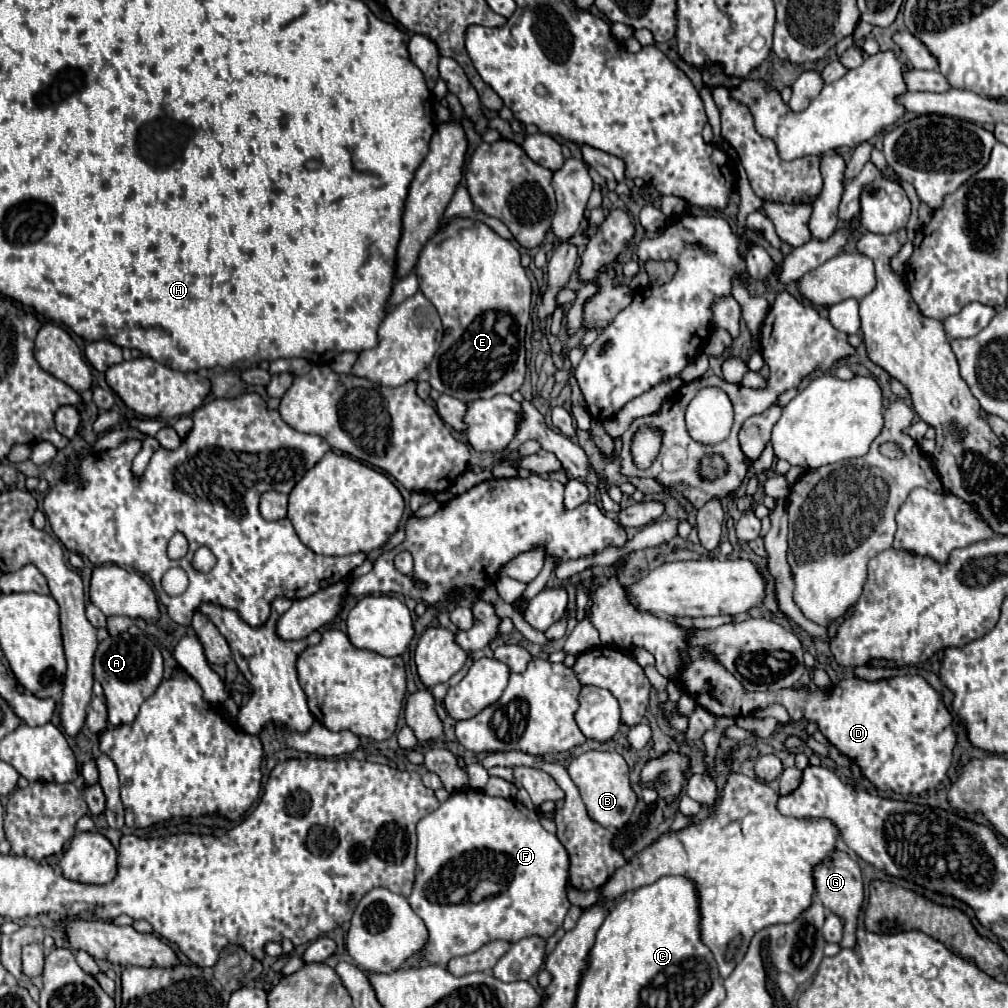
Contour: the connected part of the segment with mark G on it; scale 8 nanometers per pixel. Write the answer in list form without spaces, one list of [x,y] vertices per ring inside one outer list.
[[[835,850],[821,864],[815,866],[813,880],[815,880],[815,898],[821,900],[825,908],[829,908],[831,912],[835,912],[837,916],[845,920],[845,932],[839,946],[841,948],[855,946],[855,926],[857,926],[861,904],[863,904],[863,880],[861,880],[861,870],[857,862],[849,858],[843,850]]]

